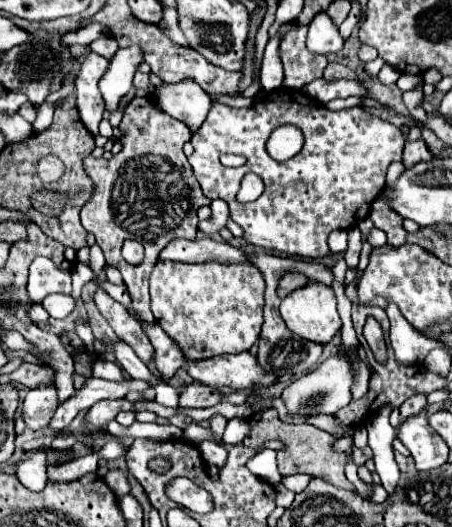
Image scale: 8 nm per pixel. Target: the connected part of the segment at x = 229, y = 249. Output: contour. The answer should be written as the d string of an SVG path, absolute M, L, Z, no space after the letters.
M173 239L159 255L159 259L173 259L183 263L249 263L247 253L243 249L237 249L229 243L219 243L213 239Z

